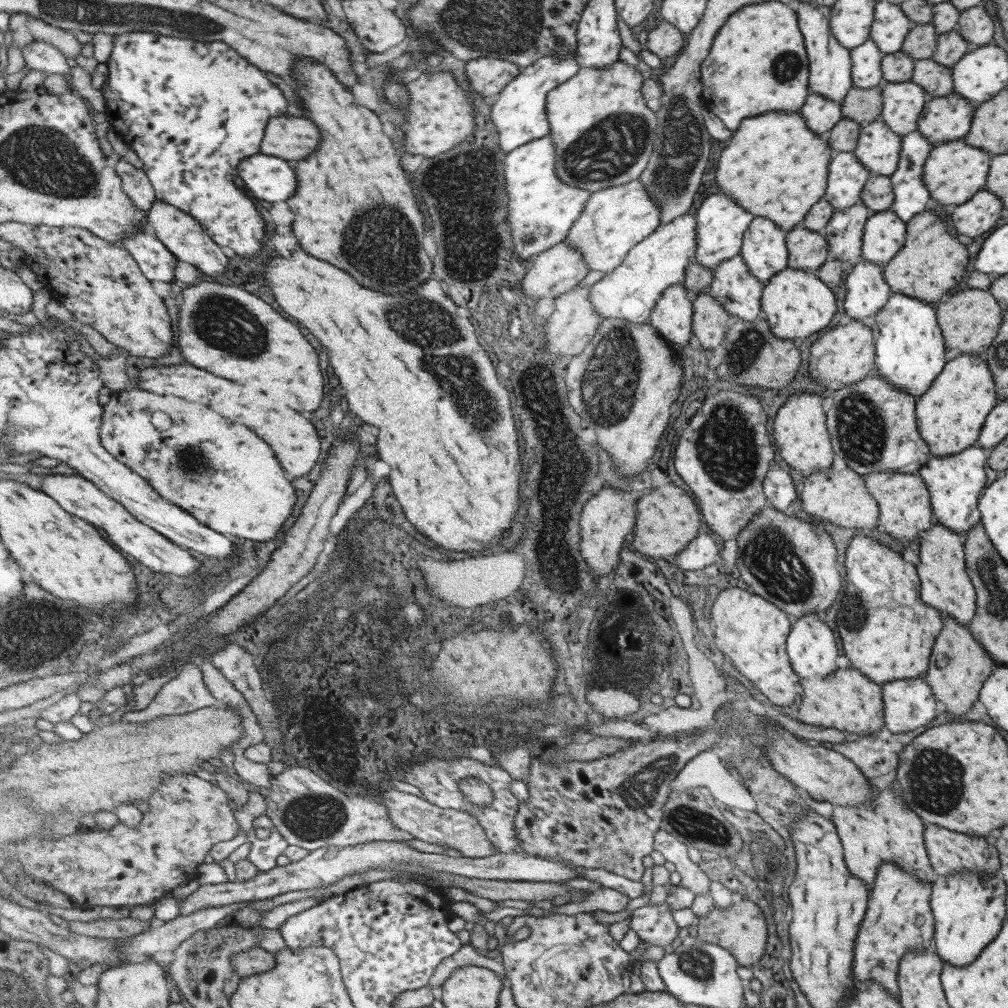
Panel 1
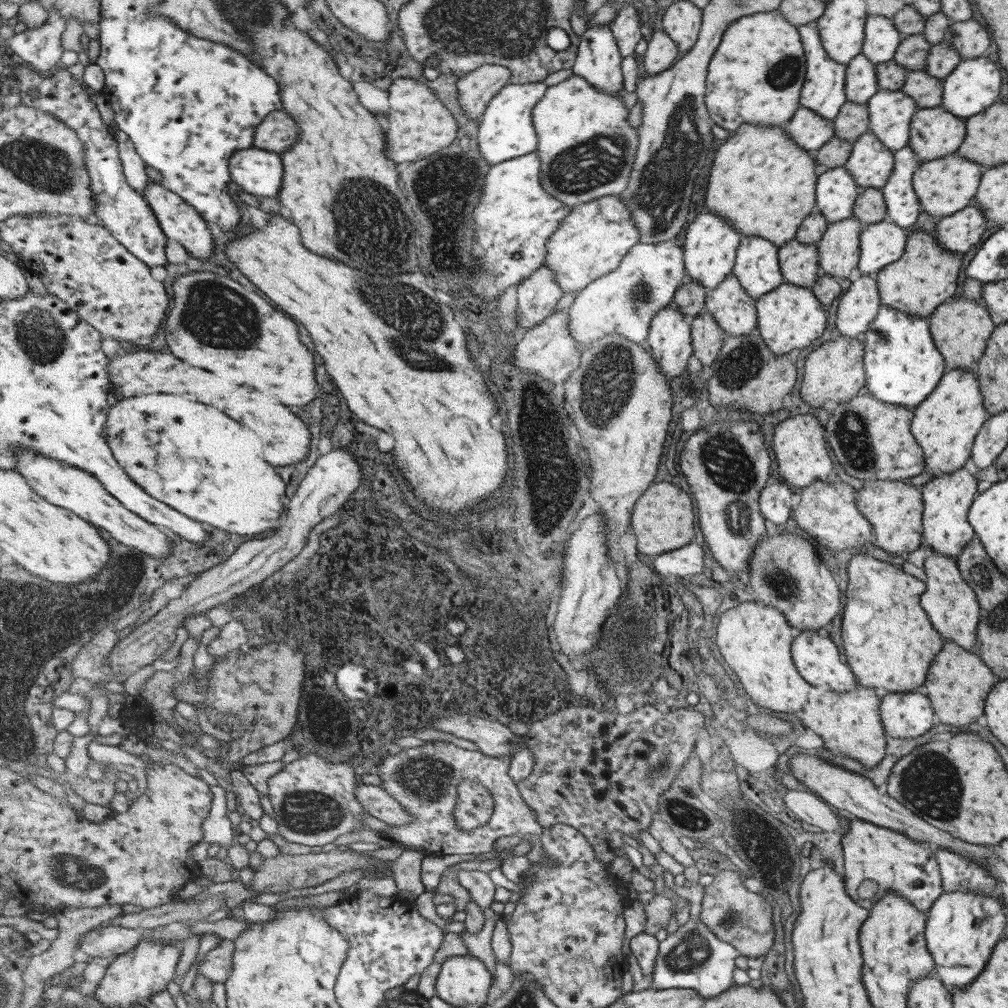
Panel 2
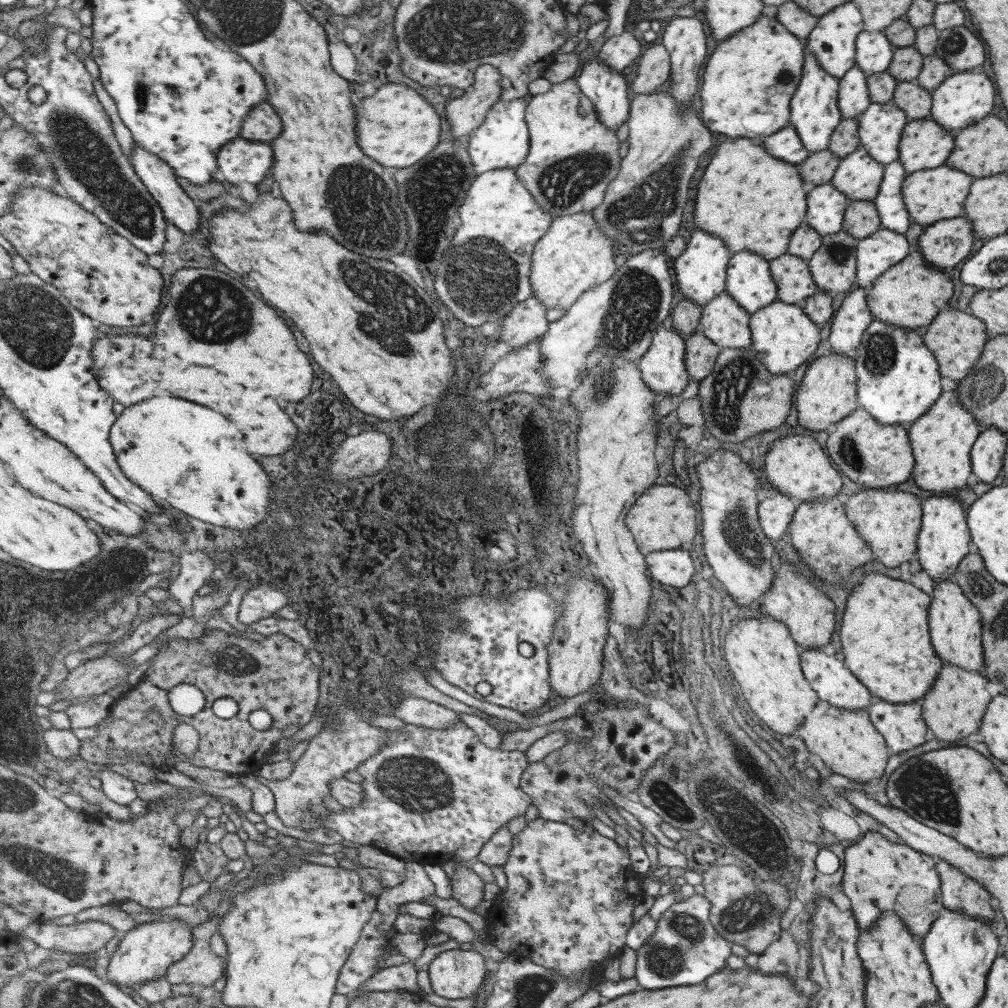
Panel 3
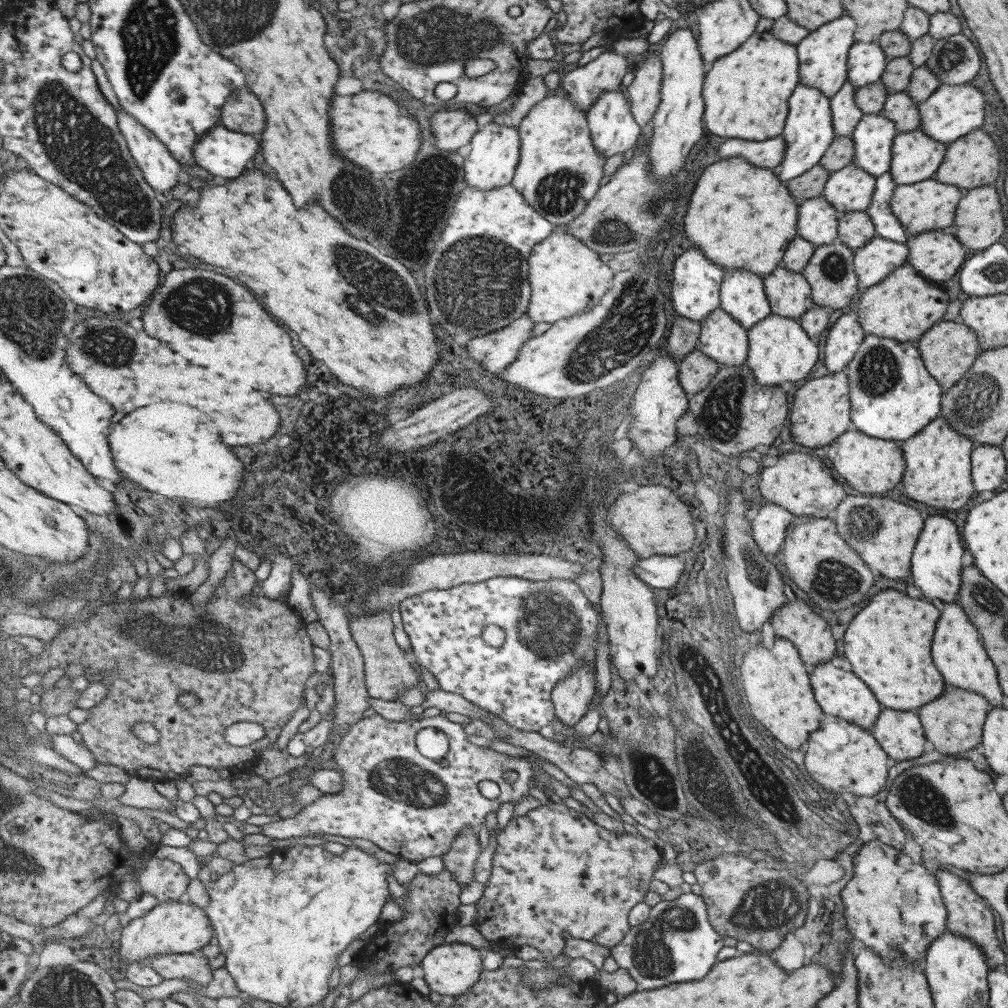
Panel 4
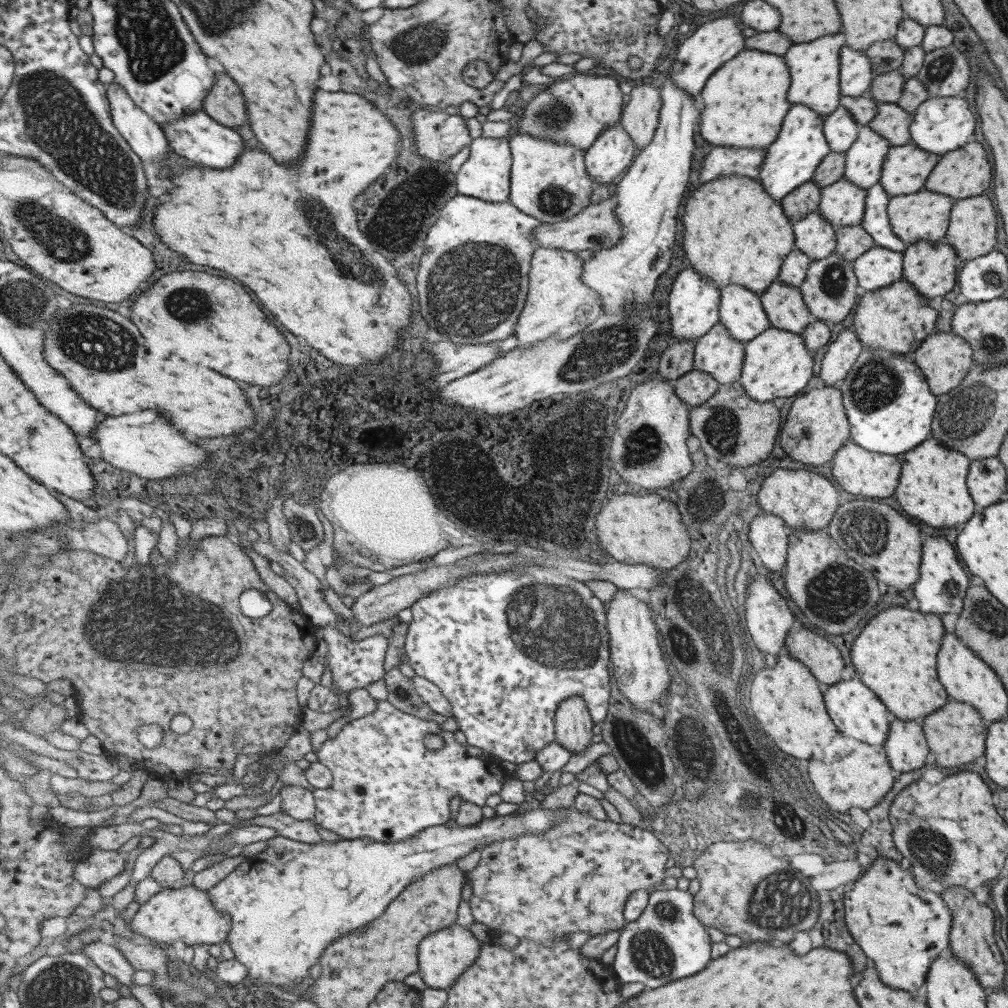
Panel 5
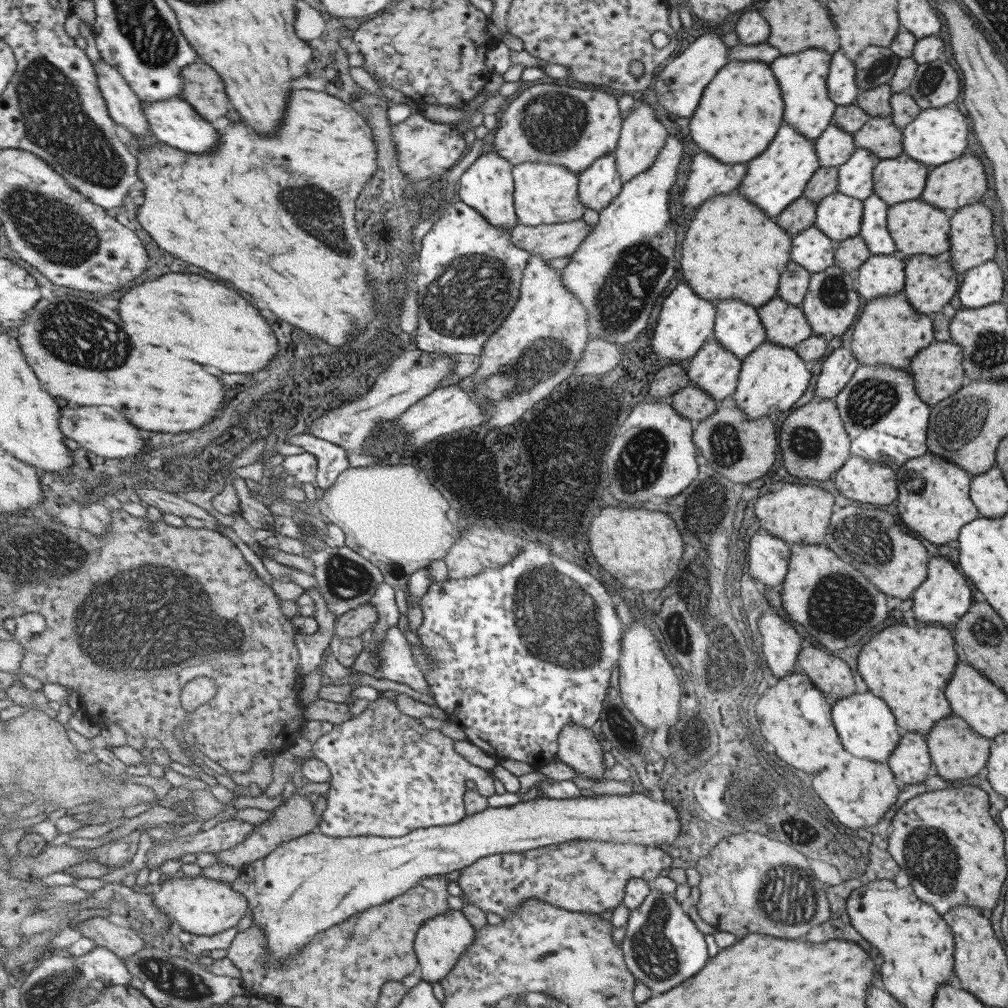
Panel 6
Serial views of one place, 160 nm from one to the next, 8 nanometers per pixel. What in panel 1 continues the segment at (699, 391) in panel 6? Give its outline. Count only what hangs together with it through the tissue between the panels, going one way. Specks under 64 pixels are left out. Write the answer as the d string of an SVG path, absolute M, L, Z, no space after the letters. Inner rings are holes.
M706 289L695 297L694 329L703 349L722 345L725 333L734 321L735 318L709 296Z

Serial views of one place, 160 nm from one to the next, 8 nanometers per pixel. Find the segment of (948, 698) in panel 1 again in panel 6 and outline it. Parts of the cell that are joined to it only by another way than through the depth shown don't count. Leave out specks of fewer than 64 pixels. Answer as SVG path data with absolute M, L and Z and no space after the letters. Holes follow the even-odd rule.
M949 714L938 720L931 730L924 735L928 748L930 764L936 768L936 775L943 780L955 782L975 776L981 768L986 766L989 754L990 741L976 734L974 730L955 714Z

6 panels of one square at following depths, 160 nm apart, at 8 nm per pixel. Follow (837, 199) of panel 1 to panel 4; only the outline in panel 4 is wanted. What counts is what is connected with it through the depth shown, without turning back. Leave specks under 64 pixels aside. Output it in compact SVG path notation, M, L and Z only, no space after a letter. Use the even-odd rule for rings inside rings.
M822 195L808 198L797 207L796 234L815 247L837 240L840 214Z

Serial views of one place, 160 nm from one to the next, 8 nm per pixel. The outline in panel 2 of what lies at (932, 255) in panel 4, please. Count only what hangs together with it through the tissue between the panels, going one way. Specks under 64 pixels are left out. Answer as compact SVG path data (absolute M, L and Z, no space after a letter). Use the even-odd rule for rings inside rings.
M976 203L969 204L935 224L936 243L945 250L962 255L979 242L988 227L986 221Z

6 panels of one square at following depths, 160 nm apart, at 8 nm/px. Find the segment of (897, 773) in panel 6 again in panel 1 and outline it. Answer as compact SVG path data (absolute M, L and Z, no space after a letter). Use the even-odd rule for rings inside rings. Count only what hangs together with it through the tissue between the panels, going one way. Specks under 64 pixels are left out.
M921 678L892 680L880 686L883 720L889 732L914 732L936 716L932 689Z

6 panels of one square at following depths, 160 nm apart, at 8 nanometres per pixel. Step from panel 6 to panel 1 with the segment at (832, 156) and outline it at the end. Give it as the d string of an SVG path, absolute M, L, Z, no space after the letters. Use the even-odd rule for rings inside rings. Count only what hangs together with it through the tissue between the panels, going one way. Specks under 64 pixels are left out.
M867 38L859 47L851 48L850 81L857 89L874 88L882 81L880 62L882 55L875 43Z

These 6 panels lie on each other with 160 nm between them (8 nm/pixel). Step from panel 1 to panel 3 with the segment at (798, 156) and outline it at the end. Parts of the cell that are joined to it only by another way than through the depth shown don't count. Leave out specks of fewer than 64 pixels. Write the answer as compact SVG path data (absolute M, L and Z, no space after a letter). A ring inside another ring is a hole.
M739 138L717 148L705 166L699 184L699 198L694 210L694 224L703 232L719 236L731 255L736 252L757 252L767 261L786 253L791 233L799 227L806 213L807 186L800 179L798 166L775 159L757 146L758 139Z

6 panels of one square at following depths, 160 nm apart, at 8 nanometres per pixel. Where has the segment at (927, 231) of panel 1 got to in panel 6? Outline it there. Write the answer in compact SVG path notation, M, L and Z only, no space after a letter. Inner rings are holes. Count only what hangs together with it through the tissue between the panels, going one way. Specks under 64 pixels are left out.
M901 292L893 296L878 296L867 301L853 324L853 332L846 345L859 365L890 366L907 369L918 350L934 340L932 322L927 314L915 311Z

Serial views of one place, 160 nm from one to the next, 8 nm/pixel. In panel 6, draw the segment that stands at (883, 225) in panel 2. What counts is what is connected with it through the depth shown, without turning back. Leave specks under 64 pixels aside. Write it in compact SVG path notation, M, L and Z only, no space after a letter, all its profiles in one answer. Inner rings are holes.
M897 254L870 255L855 277L855 292L865 302L878 296L893 296L904 287L904 262Z

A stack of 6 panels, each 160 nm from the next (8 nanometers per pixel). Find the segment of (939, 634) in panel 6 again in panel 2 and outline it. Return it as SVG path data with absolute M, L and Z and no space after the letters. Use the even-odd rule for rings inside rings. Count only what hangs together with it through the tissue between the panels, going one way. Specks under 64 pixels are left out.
M857 553L847 563L847 590L841 616L841 646L846 658L846 665L857 678L857 683L865 688L883 689L886 692L911 692L923 684L929 664L941 651L942 638L927 622L919 606L919 598L926 586L923 582L897 570L890 563L879 561Z

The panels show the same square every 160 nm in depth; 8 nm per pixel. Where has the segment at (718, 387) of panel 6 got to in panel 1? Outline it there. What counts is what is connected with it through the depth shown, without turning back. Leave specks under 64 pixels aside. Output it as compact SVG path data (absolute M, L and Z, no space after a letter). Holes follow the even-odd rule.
M740 253L724 260L718 267L713 268L712 279L706 293L717 300L717 303L721 303L721 307L735 319L741 318L747 322L752 322L752 320L761 317L762 286L763 284L746 267Z

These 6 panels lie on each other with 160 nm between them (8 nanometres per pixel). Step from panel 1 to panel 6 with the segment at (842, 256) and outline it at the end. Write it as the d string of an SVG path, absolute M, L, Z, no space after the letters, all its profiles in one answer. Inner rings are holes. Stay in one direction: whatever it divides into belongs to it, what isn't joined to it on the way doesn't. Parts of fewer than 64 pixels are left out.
M835 265L821 272L810 273L806 293L800 305L807 324L815 336L827 338L840 337L856 319L859 310L859 298L853 290L853 279L856 272L843 271Z

